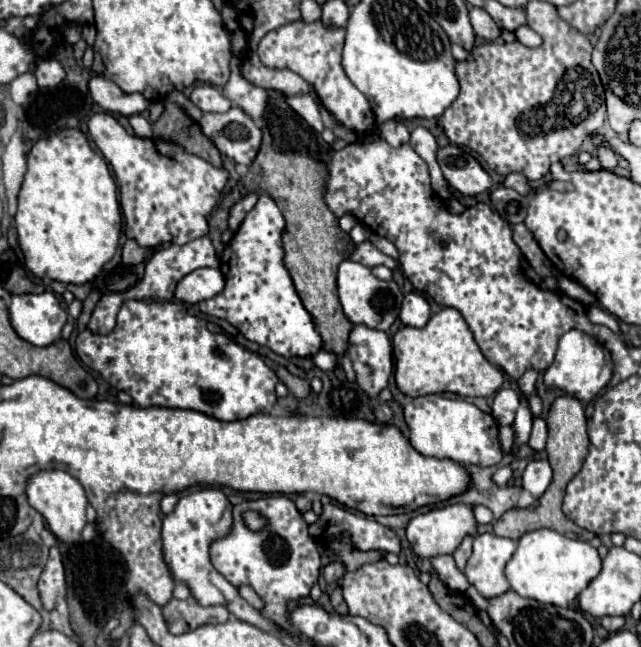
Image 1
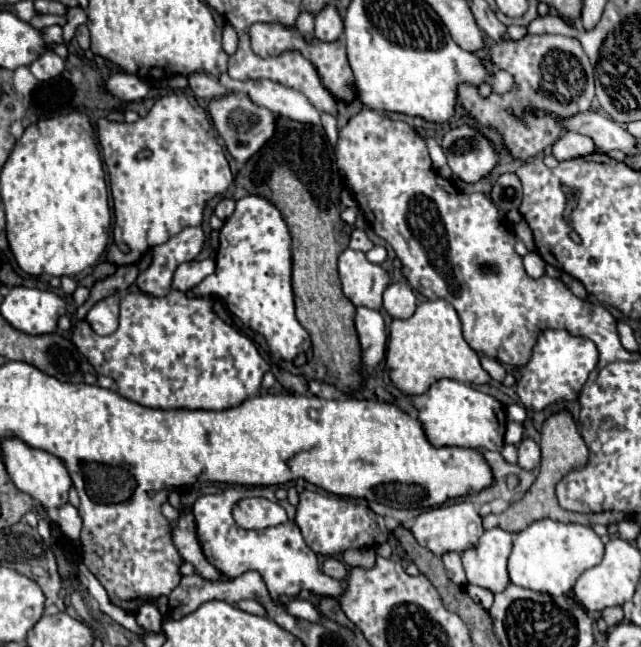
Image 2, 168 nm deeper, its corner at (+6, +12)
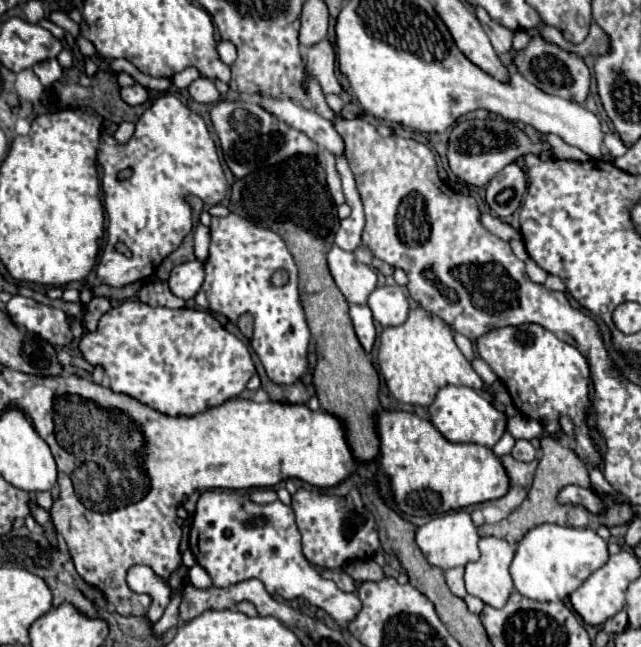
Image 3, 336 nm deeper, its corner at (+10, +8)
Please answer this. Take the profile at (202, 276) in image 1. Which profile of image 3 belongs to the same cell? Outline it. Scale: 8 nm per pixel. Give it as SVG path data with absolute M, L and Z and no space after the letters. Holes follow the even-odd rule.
M198 260L174 266L174 270L170 272L170 278L168 278L170 290L178 298L184 298L184 300L194 298L202 286L202 282L204 282L204 266Z

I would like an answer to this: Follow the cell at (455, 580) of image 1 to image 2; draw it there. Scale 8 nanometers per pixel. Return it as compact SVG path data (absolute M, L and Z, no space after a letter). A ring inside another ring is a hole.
M446 552L446 554L442 554L442 562L448 570L450 580L456 582L458 586L464 586L466 574L464 574L464 568L462 568L462 562L460 562L460 554L458 552Z

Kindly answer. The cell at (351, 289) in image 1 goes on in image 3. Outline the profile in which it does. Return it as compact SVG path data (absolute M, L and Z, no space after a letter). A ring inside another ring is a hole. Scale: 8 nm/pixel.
M332 246L328 252L328 268L348 302L366 304L368 294L376 288L376 272L370 266L358 262L352 252Z

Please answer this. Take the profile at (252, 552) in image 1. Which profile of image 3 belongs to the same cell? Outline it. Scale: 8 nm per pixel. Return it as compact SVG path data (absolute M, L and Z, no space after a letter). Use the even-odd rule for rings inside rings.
M202 492L192 520L190 550L196 562L210 574L216 588L228 588L256 578L266 586L268 594L284 600L306 598L312 606L326 610L340 626L354 620L354 616L358 616L358 608L362 608L356 592L342 592L332 580L324 580L314 566L308 564L302 554L294 510L280 500L260 506L236 492ZM256 520L260 520L258 526ZM224 530L230 530L232 536L226 538Z

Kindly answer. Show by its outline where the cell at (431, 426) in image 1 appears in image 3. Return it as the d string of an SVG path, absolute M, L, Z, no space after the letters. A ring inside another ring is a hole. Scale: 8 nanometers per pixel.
M444 386L428 410L432 424L450 442L474 442L492 448L506 430L506 416L476 390L466 386Z

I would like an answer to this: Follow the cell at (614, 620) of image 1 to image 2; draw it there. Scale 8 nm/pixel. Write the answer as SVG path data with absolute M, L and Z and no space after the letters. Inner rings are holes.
M612 606L612 608L604 608L604 610L602 610L602 618L604 618L606 624L612 628L612 626L616 626L618 622L624 620L624 614L622 614L622 608L620 608L620 606Z

